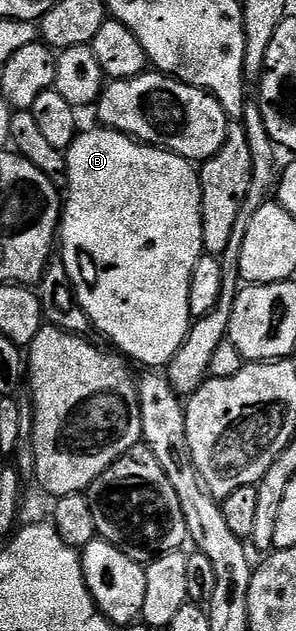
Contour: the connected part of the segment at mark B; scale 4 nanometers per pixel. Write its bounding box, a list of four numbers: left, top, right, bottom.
[58,125,205,369]

